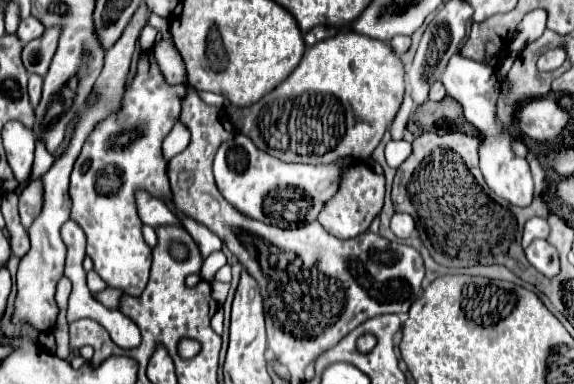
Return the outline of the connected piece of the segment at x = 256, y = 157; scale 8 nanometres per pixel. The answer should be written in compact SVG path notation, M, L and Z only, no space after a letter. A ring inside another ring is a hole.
M237 133L233 139L219 145L213 161L213 175L219 193L235 209L251 219L285 229L315 221L323 205L337 193L341 175L349 165L351 163L343 165L339 161L331 165L285 163L259 151L247 135Z

